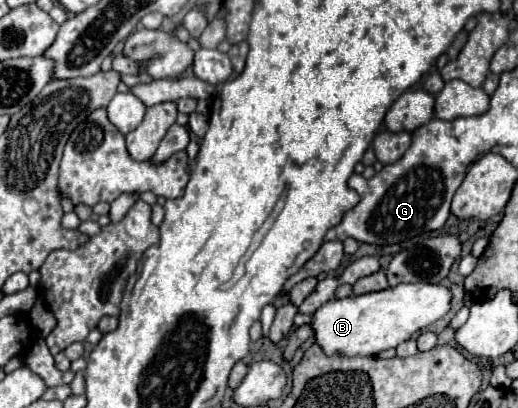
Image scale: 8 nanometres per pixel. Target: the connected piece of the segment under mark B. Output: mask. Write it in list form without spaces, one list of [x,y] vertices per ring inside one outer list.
[[[399,284],[379,292],[327,302],[313,314],[313,330],[317,344],[325,350],[325,354],[341,352],[345,356],[375,356],[383,350],[397,348],[415,332],[425,330],[433,322],[441,320],[449,308],[451,290],[441,284]]]

